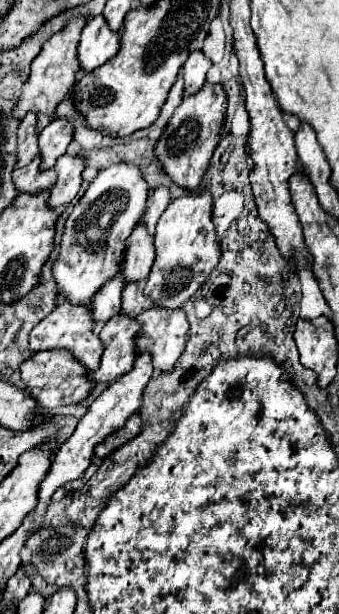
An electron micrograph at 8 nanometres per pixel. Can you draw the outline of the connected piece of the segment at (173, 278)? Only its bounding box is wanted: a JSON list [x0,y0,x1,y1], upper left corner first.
[145,193,219,309]

